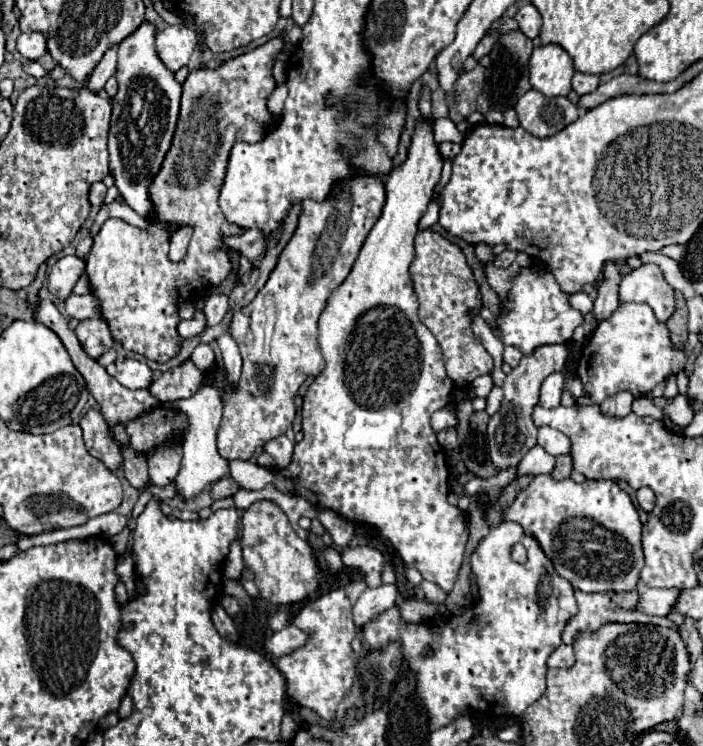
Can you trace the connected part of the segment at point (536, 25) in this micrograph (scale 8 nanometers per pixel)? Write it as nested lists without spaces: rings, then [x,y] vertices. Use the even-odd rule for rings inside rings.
[[[525,4],[519,8],[517,12],[517,22],[519,22],[519,30],[527,36],[527,38],[535,38],[539,36],[541,30],[541,14],[533,4]]]

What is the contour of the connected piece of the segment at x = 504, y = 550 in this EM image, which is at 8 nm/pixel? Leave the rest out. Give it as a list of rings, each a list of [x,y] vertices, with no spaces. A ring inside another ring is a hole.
[[[503,522],[491,528],[485,538],[481,538],[471,554],[471,572],[475,572],[475,580],[479,586],[479,602],[471,606],[465,614],[451,616],[447,624],[401,624],[399,610],[397,606],[393,606],[363,628],[363,636],[371,648],[387,646],[393,640],[401,642],[403,656],[409,662],[411,670],[417,674],[417,694],[425,702],[425,708],[429,712],[431,730],[449,724],[453,718],[463,714],[465,708],[479,710],[483,700],[503,704],[503,712],[509,716],[521,716],[525,708],[531,706],[545,692],[545,662],[549,654],[561,644],[561,632],[577,612],[573,586],[555,572],[539,542],[529,536],[517,522]],[[517,542],[523,542],[529,552],[529,560],[525,564],[517,564],[511,560],[511,546]]]

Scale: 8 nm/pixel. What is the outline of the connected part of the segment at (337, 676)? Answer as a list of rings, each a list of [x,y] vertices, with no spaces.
[[[331,590],[305,604],[293,618],[293,624],[311,636],[303,648],[277,660],[277,668],[287,678],[287,696],[299,706],[315,710],[323,720],[333,720],[339,702],[353,684],[357,658],[357,654],[351,650],[351,640],[357,636],[357,630],[353,626],[351,602],[345,590]]]

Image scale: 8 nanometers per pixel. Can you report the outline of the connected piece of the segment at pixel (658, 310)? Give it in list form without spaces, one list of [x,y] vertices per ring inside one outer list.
[[[641,264],[627,272],[619,288],[621,302],[647,302],[661,322],[675,310],[674,290],[657,264]]]

